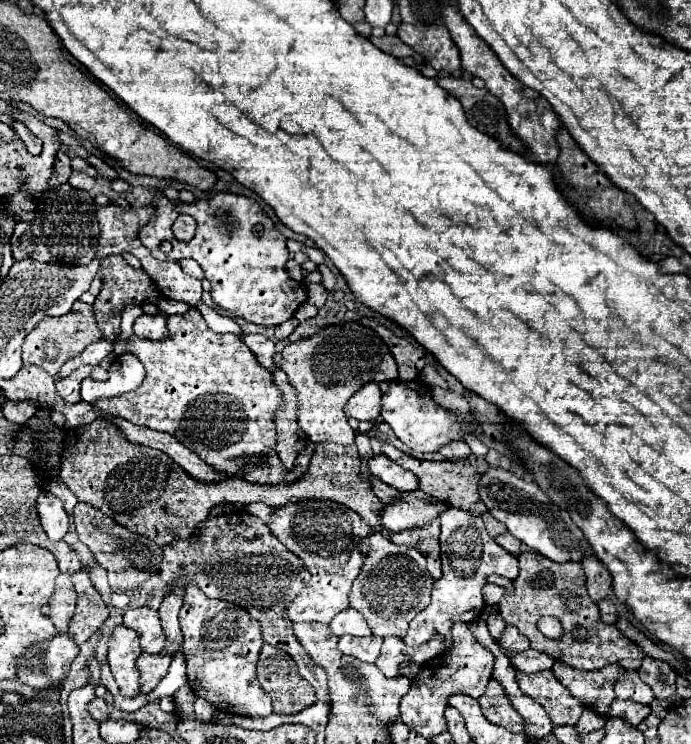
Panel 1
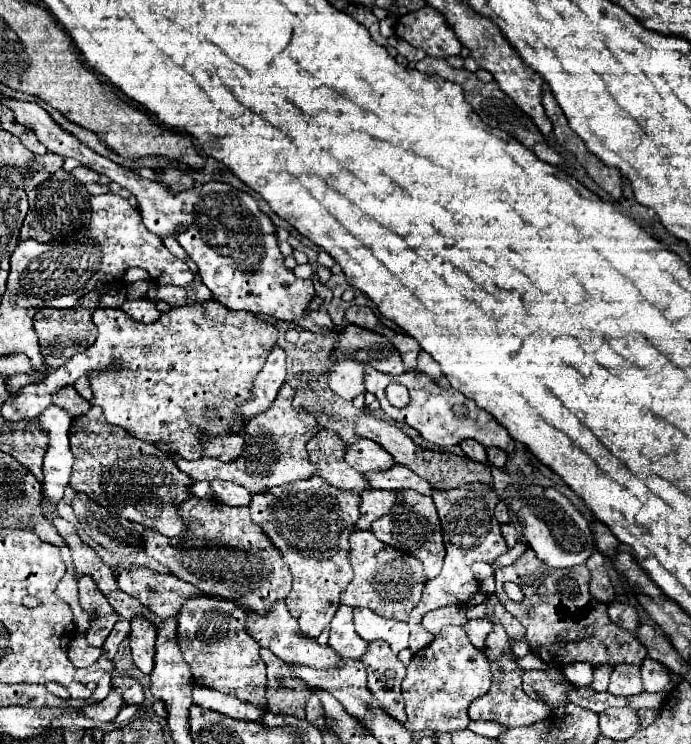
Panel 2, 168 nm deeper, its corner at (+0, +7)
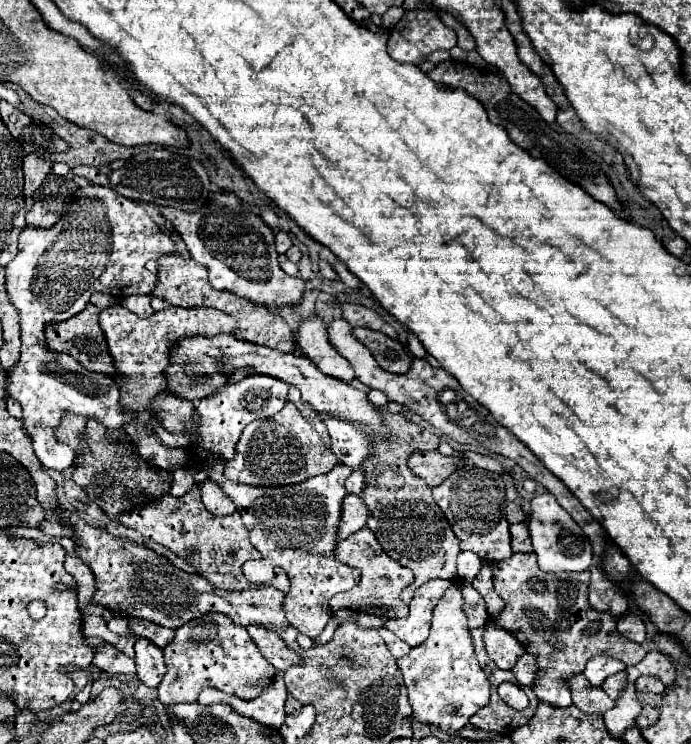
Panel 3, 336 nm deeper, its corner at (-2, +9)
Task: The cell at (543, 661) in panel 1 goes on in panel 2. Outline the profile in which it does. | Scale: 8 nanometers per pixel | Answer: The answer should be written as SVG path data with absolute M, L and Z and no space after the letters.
M495 624L493 630L487 636L487 650L485 650L489 662L491 662L491 672L493 672L493 682L491 688L485 696L477 698L469 706L469 718L471 720L495 720L501 722L507 728L517 728L517 726L529 726L535 722L541 722L551 716L551 708L545 706L543 702L535 702L522 689L523 668L517 666L515 654L509 646L505 628L501 624Z

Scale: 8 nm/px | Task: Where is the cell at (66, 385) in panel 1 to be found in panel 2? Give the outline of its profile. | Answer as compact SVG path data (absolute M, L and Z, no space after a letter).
M65 386L65 388L57 390L57 394L53 394L53 404L63 408L73 418L85 414L91 408L91 404L77 394L75 386Z

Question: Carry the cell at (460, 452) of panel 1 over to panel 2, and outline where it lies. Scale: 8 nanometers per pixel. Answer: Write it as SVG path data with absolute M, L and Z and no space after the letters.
M465 440L465 442L461 442L461 444L459 444L459 450L461 450L467 458L471 458L471 460L475 460L475 462L487 462L485 446L481 446L479 442Z

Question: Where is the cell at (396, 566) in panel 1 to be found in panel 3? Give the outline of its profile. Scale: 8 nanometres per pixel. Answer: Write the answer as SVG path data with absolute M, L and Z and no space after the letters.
M361 528L359 532L351 534L347 540L339 542L335 558L341 564L347 564L347 566L361 570L363 576L361 576L361 584L357 584L353 588L353 592L337 594L329 602L333 612L337 612L339 608L349 608L353 612L363 612L363 614L373 614L373 616L383 616L383 618L405 618L405 616L409 616L409 608L401 602L399 594L403 588L407 588L411 584L413 574L409 568L403 568L401 564L397 564L395 560L391 560L383 552L383 548L379 546L377 538L373 536L373 532L369 528Z

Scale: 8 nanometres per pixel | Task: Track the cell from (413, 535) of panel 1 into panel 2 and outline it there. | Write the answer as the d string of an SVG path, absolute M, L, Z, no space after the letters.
M401 490L399 502L393 506L393 510L387 516L373 522L371 532L377 538L381 538L381 542L385 542L393 548L397 548L397 544L401 540L401 548L409 548L411 552L415 552L421 558L427 578L435 578L441 572L441 564L445 558L445 546L443 546L443 538L441 538L443 536L441 524L439 524L437 510L435 510L431 496L423 496L413 490Z

